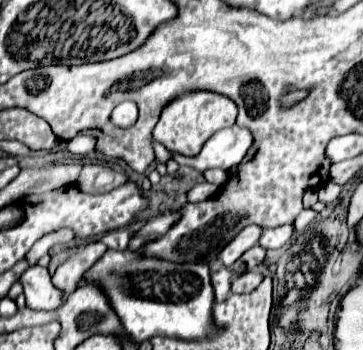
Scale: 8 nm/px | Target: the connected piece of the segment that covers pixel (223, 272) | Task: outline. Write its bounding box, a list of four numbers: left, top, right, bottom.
[211,267,231,303]

